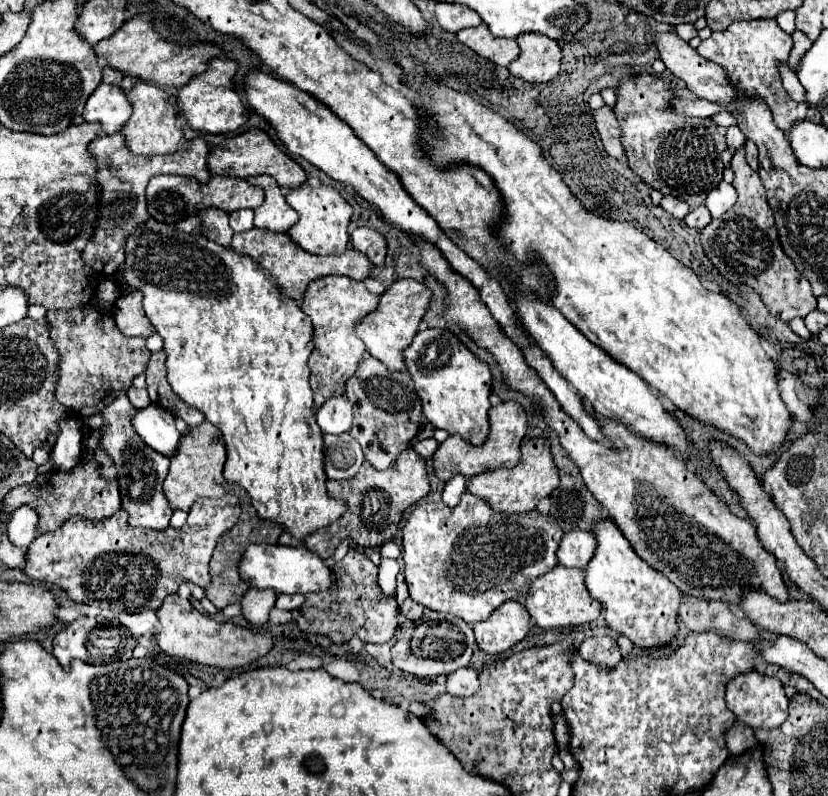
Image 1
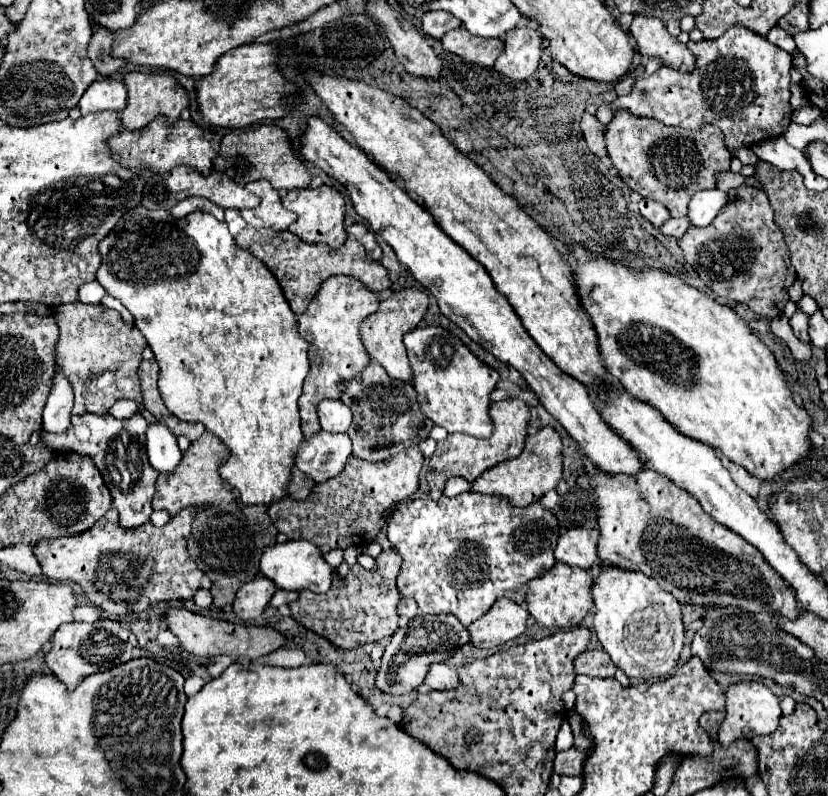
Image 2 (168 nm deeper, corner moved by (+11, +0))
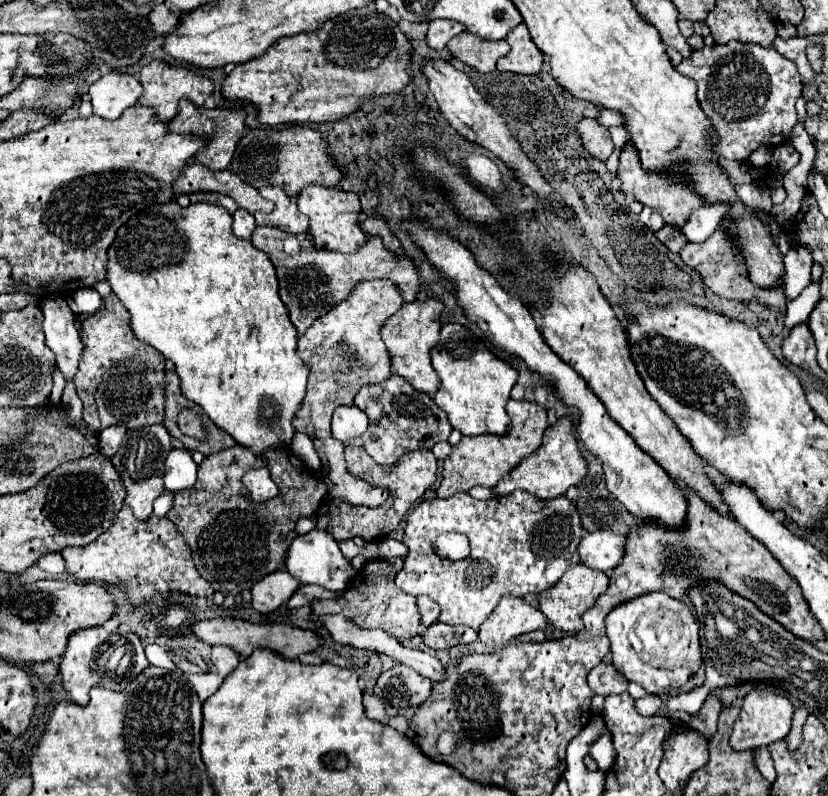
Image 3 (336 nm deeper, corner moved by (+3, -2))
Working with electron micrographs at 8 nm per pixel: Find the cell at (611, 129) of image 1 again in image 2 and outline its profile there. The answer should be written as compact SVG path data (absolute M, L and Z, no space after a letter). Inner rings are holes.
M587 112L583 114L583 118L581 118L581 132L583 132L583 136L585 136L585 142L587 142L589 150L591 150L595 156L599 156L599 158L607 156L605 140L603 140L605 126L603 126L593 114L587 114Z

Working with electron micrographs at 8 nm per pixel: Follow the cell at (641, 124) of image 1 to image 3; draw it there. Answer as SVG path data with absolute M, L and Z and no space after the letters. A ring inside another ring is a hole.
M627 144L627 148L621 152L621 164L619 164L617 176L621 180L621 192L623 194L631 192L637 202L657 210L663 216L665 224L669 224L669 226L679 226L681 228L689 220L689 216L703 204L699 198L695 198L695 192L689 186L677 182L673 176L643 172L643 168L639 164L639 156L635 156L635 148L631 148L631 144Z

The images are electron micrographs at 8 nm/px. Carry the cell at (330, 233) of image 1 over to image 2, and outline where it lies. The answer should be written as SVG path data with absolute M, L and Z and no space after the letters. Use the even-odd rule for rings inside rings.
M319 186L319 188L297 188L289 190L281 198L283 206L297 214L297 222L289 226L289 232L299 236L303 242L309 244L325 244L331 248L339 248L347 240L347 232L343 228L345 220L345 200L339 190L333 186Z

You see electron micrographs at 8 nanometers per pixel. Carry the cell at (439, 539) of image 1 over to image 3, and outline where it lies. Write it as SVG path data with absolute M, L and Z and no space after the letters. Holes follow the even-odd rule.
M515 490L511 496L493 496L491 500L475 500L469 494L451 496L447 500L425 500L411 514L405 528L403 544L409 548L409 556L405 558L403 570L397 574L395 584L411 594L411 596L429 596L441 606L439 620L443 624L459 626L465 624L473 630L479 630L483 620L495 610L501 596L525 596L525 594L541 594L547 588L555 586L559 578L565 574L569 566L579 564L577 544L581 542L581 516L575 504L567 496L559 496L553 500L541 500L529 492ZM441 532L461 532L471 542L471 556L465 560L451 562L447 558L439 558L433 550L433 540Z

